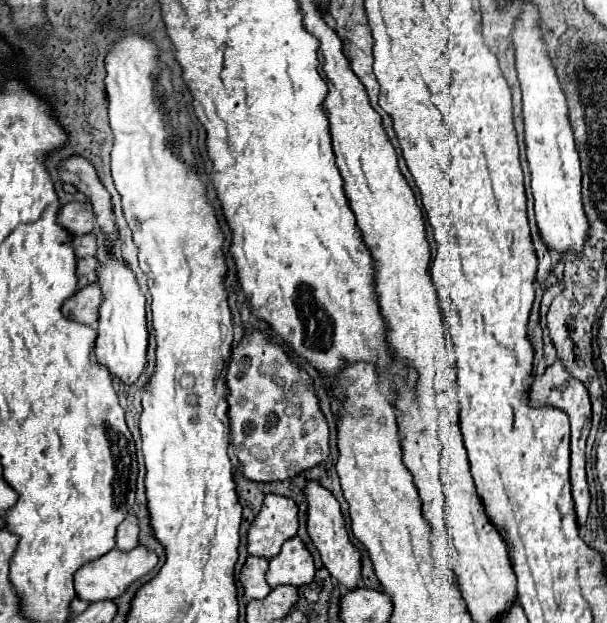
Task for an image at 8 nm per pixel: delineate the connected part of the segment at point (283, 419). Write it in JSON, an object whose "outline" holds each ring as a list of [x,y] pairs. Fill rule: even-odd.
{"outline":[[[247,330],[241,342],[231,348],[225,386],[231,448],[237,458],[233,470],[241,472],[243,478],[249,482],[279,482],[329,458],[329,424],[319,408],[313,380],[267,332]]]}

